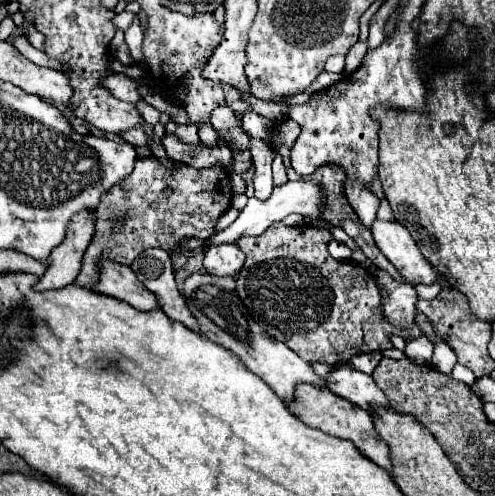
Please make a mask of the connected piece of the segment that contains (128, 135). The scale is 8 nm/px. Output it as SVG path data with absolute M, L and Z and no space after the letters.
M136 125L136 127L128 129L128 131L124 131L120 137L124 141L128 141L130 145L134 145L134 147L148 147L148 141L150 141L150 135L146 133L144 125Z

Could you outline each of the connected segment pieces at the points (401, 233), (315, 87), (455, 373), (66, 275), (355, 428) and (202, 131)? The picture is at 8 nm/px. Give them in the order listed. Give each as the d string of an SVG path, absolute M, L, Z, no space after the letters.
M376 219L370 231L378 249L390 259L390 263L408 283L436 283L438 271L422 257L420 249L416 247L412 235L408 235L408 229L404 225L400 225L398 221Z
M323 71L310 85L308 89L306 89L306 93L312 93L321 91L322 89L327 89L328 87L332 86L334 83L338 82L342 79L342 74L331 73L327 71Z
M456 363L456 365L454 365L454 369L450 371L450 377L454 377L454 379L458 379L458 381L466 383L468 387L472 387L472 385L476 383L476 377L474 377L474 373L472 373L468 367L460 365L460 363Z
M80 213L74 217L66 239L52 249L50 253L50 265L46 273L40 277L40 281L32 287L34 291L44 291L44 289L62 289L70 283L80 273L84 251L88 243L92 241L94 235L94 215L92 213Z
M298 385L296 387L296 399L294 405L288 405L288 409L300 417L300 421L304 421L306 425L314 427L314 429L322 429L328 435L340 437L340 439L348 439L356 445L356 449L368 457L372 463L380 465L382 469L386 469L388 473L392 473L392 461L390 461L390 447L386 445L386 441L382 441L382 437L376 433L374 423L372 423L372 415L356 405L352 405L350 401L330 393L328 389L316 389L312 385Z
M199 123L195 125L199 129L199 138L205 145L216 145L217 133L211 124Z

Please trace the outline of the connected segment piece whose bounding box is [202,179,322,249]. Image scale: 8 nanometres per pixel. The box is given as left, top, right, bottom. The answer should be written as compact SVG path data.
M302 179L300 181L294 181L294 183L288 181L288 183L280 185L280 187L274 187L272 195L266 201L260 201L256 197L250 197L248 199L248 205L240 211L238 219L230 227L226 227L222 231L216 231L208 239L204 239L202 241L202 247L208 249L210 245L236 243L240 237L256 237L256 235L262 235L268 229L268 225L272 225L274 221L282 221L284 217L288 217L292 213L300 213L300 215L304 215L308 219L322 219L322 215L318 211L320 209L318 205L322 205L322 189L320 189L320 185L316 185L314 181L302 181Z

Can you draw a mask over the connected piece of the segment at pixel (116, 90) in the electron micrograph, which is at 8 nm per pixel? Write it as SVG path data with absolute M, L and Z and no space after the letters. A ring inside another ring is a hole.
M110 73L103 84L119 100L136 104L142 98L138 91L139 83L123 73Z

